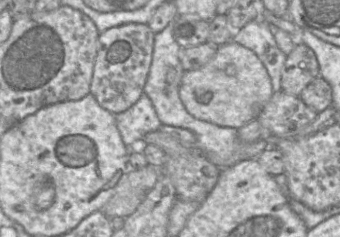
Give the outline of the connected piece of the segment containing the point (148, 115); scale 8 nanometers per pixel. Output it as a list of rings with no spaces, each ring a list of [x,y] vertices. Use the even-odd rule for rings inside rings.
[[[145,94],[129,109],[114,116],[126,146],[141,140],[145,134],[158,130],[162,125],[150,98]]]

